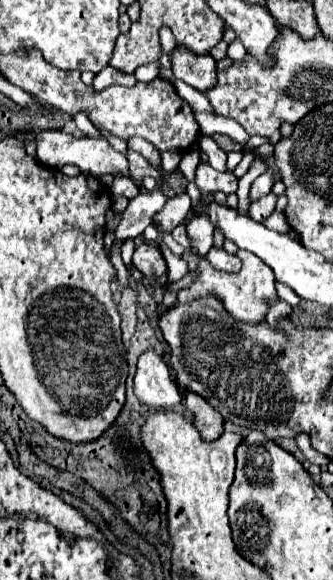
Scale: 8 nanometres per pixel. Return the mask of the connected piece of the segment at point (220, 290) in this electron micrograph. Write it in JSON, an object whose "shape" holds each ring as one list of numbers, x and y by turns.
{"shape":[[239,250,237,256,241,258,243,262,243,268,235,274,227,274,227,272,219,272,219,270,213,270,205,260,197,260,193,258,189,252,183,254,183,260,187,260,189,264,189,272,199,268,201,274,199,278,189,286,189,288,183,288,179,290,177,294,177,300,179,304,191,304,195,302,197,298,205,298,205,296,215,296,223,302,225,310,235,318,235,320,241,320,241,322,255,322,255,324,261,324,265,322,267,318,267,312,269,308,277,302,277,290,275,290,275,278,273,278,273,270,269,270,269,266,265,262,261,262,255,254,249,254,249,252,243,252]]}

